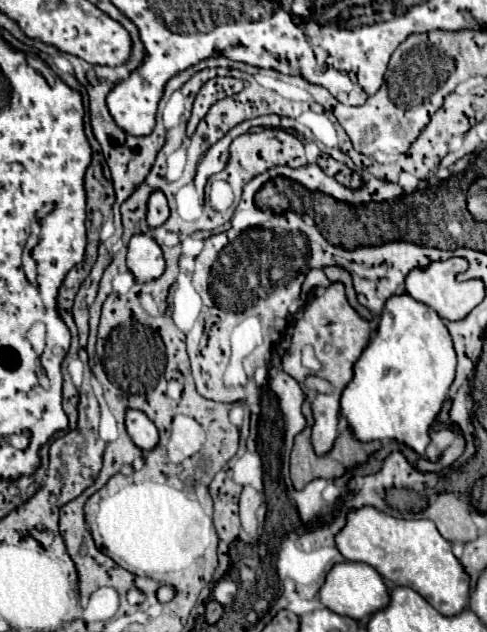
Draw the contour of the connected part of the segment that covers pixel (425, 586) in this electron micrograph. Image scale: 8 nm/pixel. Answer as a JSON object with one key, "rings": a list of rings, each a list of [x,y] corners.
{"rings":[[[372,506],[348,512],[346,520],[346,526],[336,536],[336,546],[344,558],[370,564],[388,582],[416,590],[442,616],[456,616],[466,608],[470,576],[432,520],[398,520]]]}

